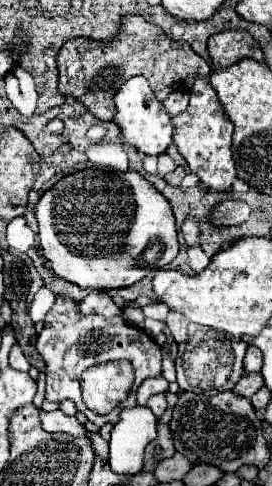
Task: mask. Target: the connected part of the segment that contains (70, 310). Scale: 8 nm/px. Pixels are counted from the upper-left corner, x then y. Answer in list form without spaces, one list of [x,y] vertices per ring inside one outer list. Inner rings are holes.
[[[57,297],[55,305],[45,317],[45,327],[37,337],[37,351],[43,357],[47,369],[45,369],[45,399],[49,401],[63,401],[71,399],[81,413],[87,415],[91,423],[97,427],[105,423],[117,423],[119,419],[119,409],[123,407],[133,407],[137,405],[135,401],[135,391],[141,385],[143,379],[147,377],[157,377],[161,375],[161,347],[139,327],[127,323],[123,317],[75,317],[75,303],[69,297]],[[115,359],[127,359],[133,365],[135,371],[135,383],[129,393],[129,397],[113,409],[109,415],[99,417],[97,413],[89,411],[81,399],[81,389],[79,389],[79,375],[83,369],[97,365],[97,361],[115,361]]]

